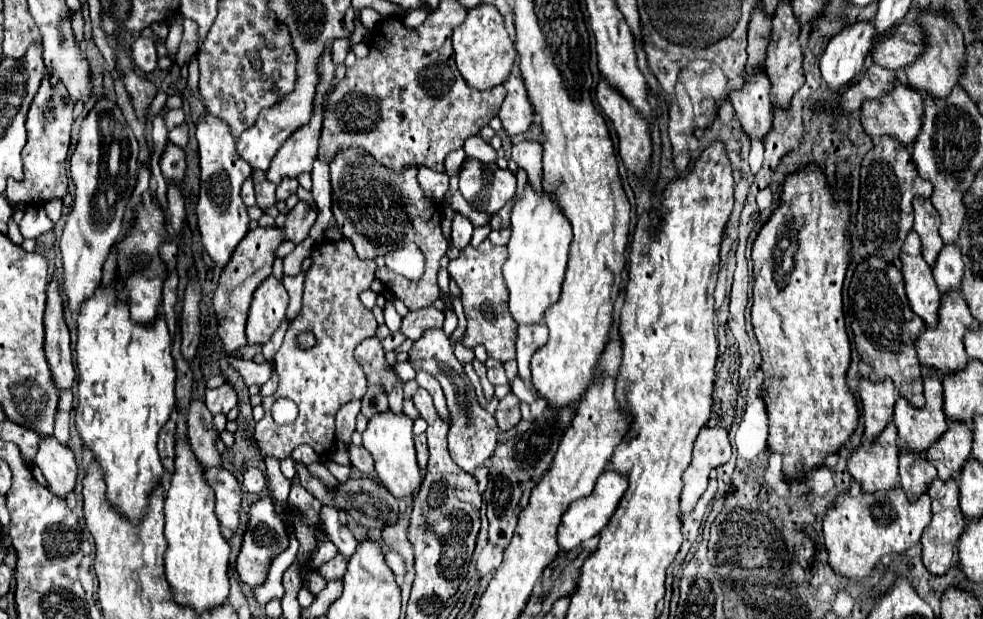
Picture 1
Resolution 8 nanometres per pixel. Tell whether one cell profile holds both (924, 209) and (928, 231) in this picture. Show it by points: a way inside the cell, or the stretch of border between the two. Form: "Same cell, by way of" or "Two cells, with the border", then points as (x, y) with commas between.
Same cell, by way of (921, 228)

